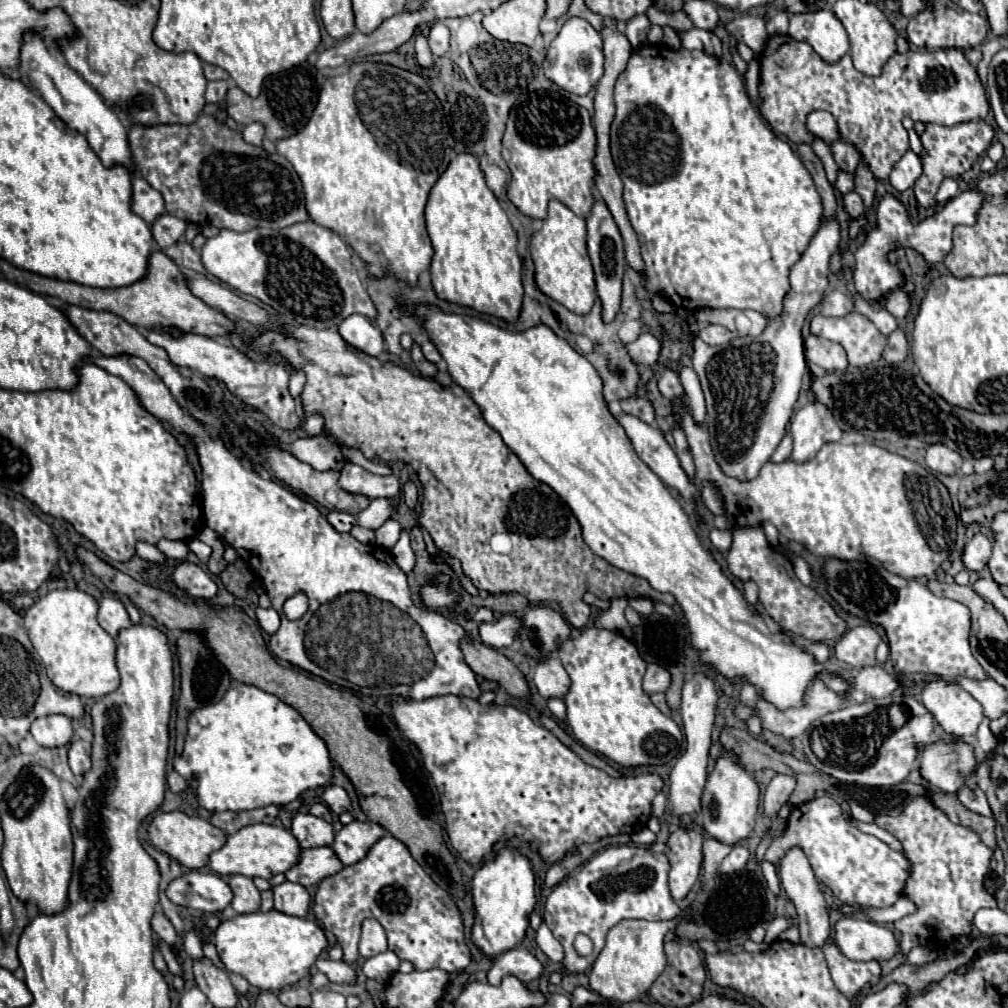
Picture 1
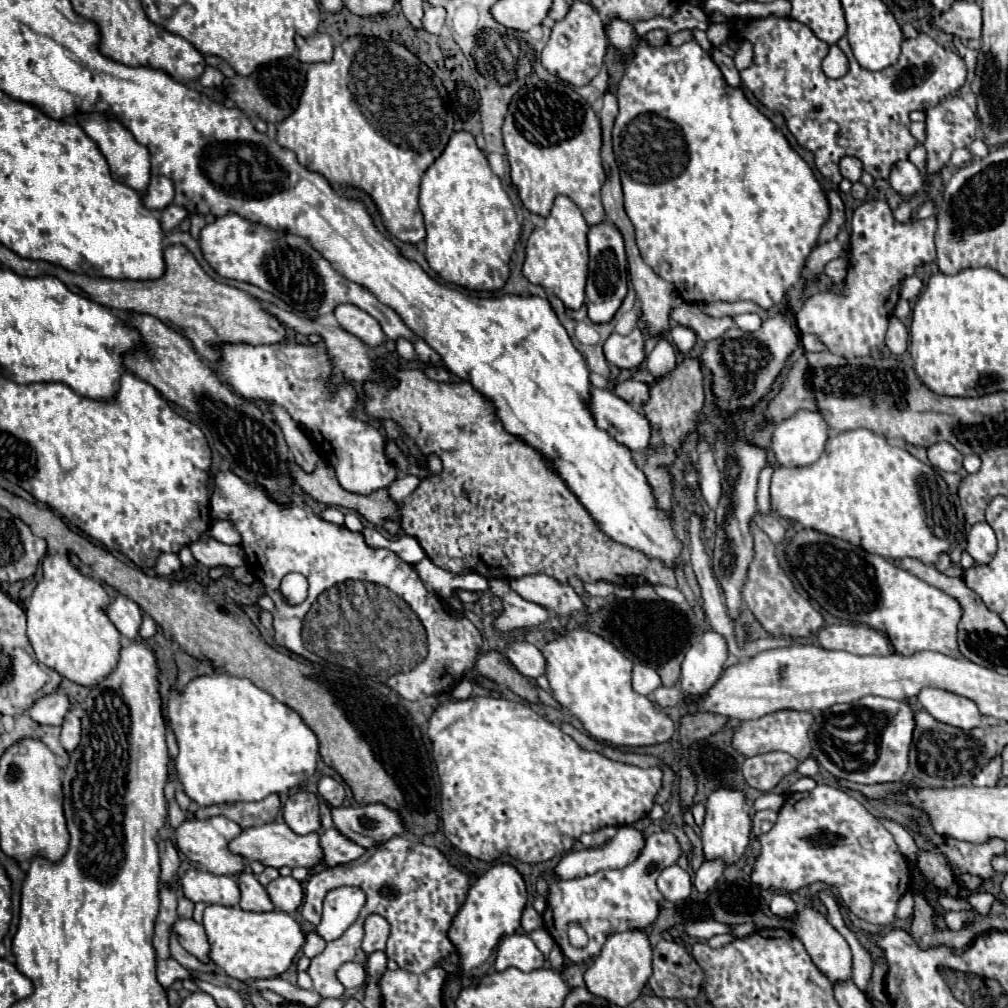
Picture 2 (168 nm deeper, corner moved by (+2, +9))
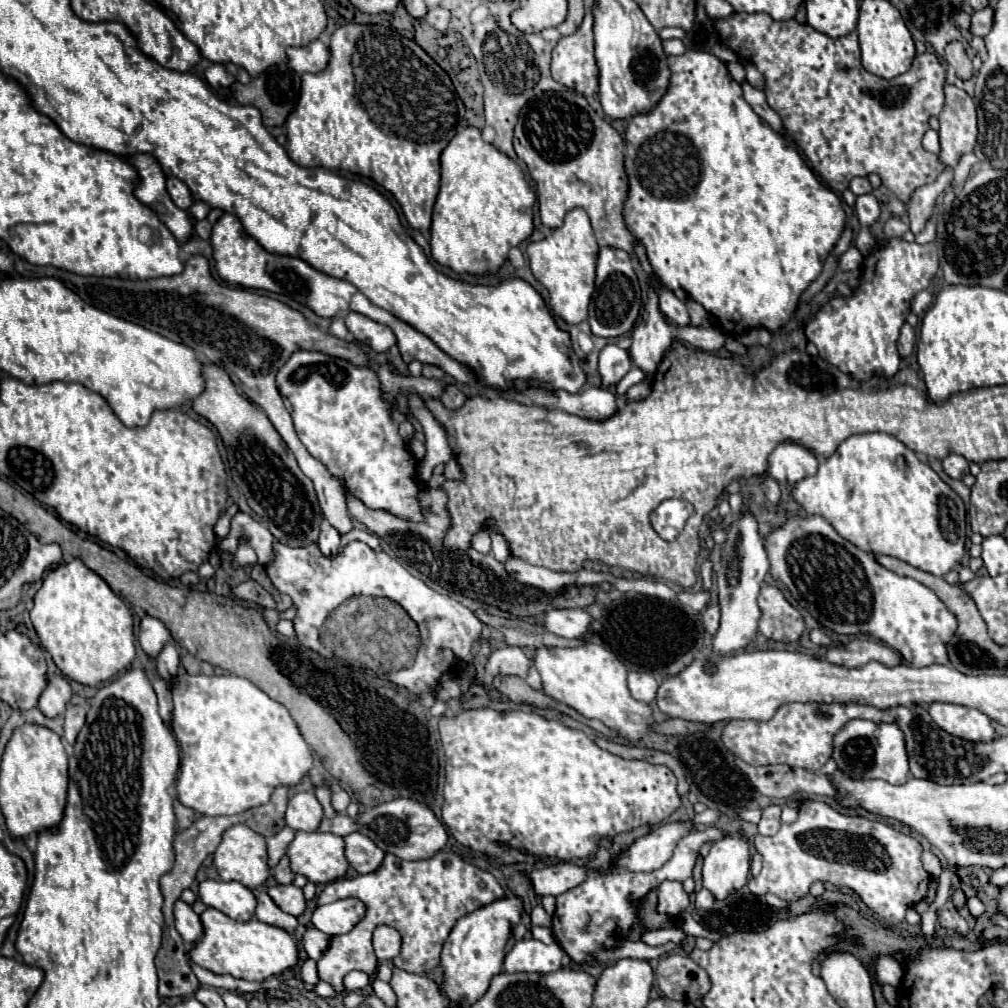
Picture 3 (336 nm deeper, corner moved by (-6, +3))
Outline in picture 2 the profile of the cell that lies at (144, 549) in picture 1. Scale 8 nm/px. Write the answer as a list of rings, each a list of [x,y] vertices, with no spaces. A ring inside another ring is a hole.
[[[161,554],[157,558],[157,566],[155,566],[155,572],[161,574],[161,576],[169,576],[173,572],[177,572],[181,568],[181,562],[177,558],[177,554]]]

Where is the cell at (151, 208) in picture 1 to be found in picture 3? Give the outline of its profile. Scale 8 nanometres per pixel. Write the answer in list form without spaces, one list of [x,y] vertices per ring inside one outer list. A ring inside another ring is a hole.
[[[167,178],[167,192],[175,202],[175,206],[179,206],[181,210],[187,210],[193,204],[189,188],[179,178]]]

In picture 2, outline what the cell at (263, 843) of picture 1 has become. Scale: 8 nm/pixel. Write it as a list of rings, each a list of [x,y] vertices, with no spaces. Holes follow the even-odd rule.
[[[277,822],[259,826],[259,828],[243,830],[241,836],[237,836],[229,844],[229,848],[231,848],[231,852],[241,854],[247,860],[259,860],[265,866],[273,866],[273,868],[281,868],[281,866],[313,868],[313,866],[317,866],[323,860],[323,848],[319,844],[319,834],[317,832],[299,836],[287,824],[277,824]]]

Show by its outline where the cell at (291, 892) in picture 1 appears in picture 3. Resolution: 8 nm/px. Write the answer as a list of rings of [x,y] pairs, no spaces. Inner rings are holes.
[[[289,884],[289,886],[273,886],[267,890],[269,896],[273,898],[273,902],[287,914],[291,916],[299,916],[305,912],[305,896],[303,890]]]

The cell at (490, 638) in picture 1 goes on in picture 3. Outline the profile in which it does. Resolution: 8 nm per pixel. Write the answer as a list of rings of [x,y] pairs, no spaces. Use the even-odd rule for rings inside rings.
[[[547,610],[543,614],[543,626],[547,632],[563,636],[563,638],[577,638],[589,630],[591,616],[585,610]]]

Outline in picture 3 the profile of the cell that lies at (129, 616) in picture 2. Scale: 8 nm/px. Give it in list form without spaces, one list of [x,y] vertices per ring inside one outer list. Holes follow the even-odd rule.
[[[143,616],[141,622],[139,622],[139,644],[141,648],[151,654],[151,656],[157,656],[159,650],[171,640],[171,634],[169,630],[163,626],[161,620],[153,618],[153,616]]]

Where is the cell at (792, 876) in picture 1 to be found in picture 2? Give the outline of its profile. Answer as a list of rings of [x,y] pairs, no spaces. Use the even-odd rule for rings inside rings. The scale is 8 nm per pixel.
[[[803,908],[793,934],[803,942],[813,964],[831,984],[841,984],[853,978],[849,944],[817,910]]]

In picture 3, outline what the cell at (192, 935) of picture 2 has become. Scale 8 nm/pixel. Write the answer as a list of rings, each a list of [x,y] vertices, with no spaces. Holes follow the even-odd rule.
[[[177,900],[175,904],[175,926],[189,946],[195,946],[195,942],[203,936],[203,924],[199,916],[183,900]]]

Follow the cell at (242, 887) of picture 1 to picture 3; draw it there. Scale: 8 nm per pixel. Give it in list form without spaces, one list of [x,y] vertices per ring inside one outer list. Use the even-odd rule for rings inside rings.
[[[257,890],[255,892],[255,898],[257,898],[257,908],[255,908],[255,918],[261,920],[261,922],[267,922],[271,926],[279,926],[279,928],[285,928],[287,932],[295,932],[295,926],[297,926],[297,918],[291,916],[291,914],[285,914],[273,900],[271,896],[265,892],[265,890]]]

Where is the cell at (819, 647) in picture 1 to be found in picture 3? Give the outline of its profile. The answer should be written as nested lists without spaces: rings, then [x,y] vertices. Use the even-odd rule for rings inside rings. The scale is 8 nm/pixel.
[[[709,604],[703,612],[703,624],[705,624],[705,630],[709,634],[715,634],[719,630],[719,604]]]

